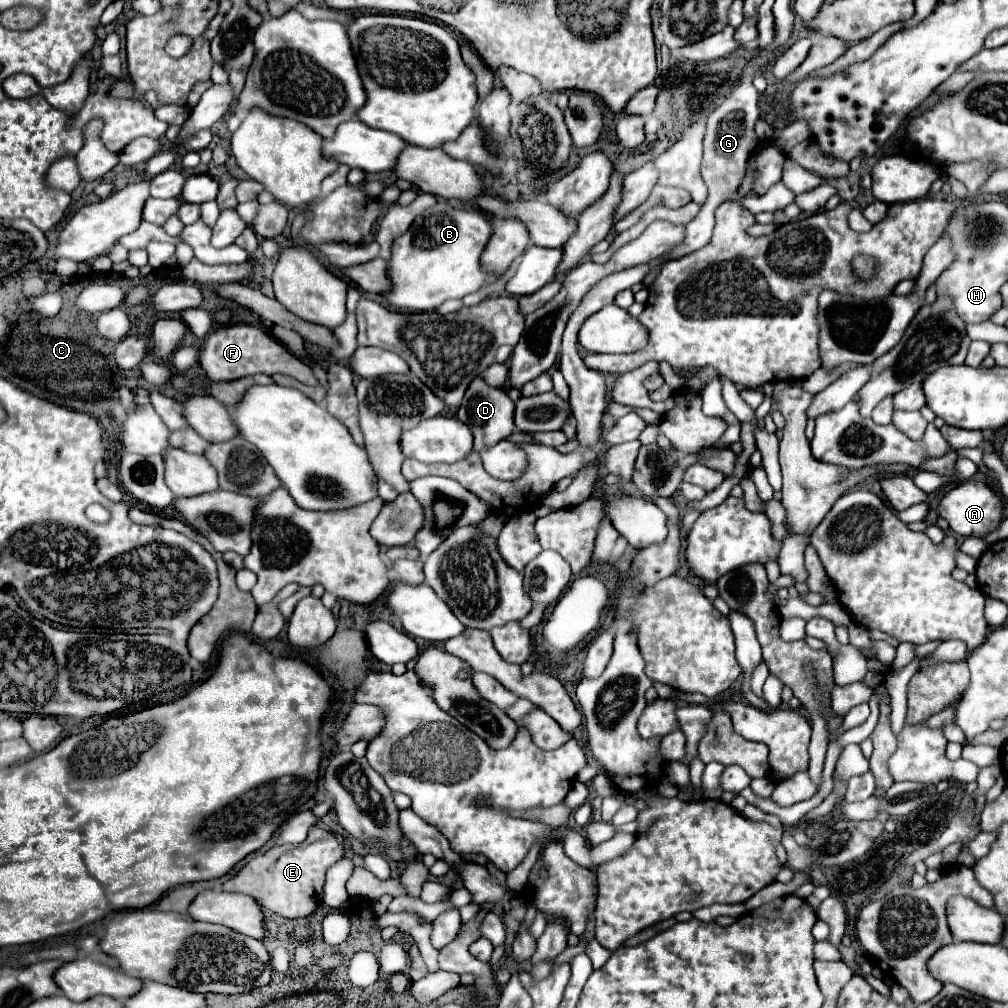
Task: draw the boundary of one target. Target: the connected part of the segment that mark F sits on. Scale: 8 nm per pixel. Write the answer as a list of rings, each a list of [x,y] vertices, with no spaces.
[[[249,323],[223,325],[217,331],[209,333],[199,349],[199,365],[203,367],[207,377],[215,381],[231,381],[255,373],[265,373],[265,375],[283,373],[295,377],[305,385],[317,385],[317,379],[303,361],[299,361],[293,353],[289,353],[289,349],[281,345],[277,339],[269,337],[261,327]]]

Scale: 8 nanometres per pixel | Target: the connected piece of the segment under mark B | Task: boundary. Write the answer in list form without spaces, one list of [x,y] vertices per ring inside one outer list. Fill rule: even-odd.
[[[437,201],[431,209],[421,213],[413,227],[395,239],[393,243],[393,255],[387,261],[387,279],[391,283],[391,289],[383,293],[385,301],[397,309],[407,313],[423,313],[423,311],[435,311],[441,303],[447,299],[463,299],[469,293],[475,293],[487,279],[479,267],[479,257],[487,245],[487,239],[491,235],[491,223],[483,211],[477,211],[475,207],[463,207],[455,205],[453,201]]]

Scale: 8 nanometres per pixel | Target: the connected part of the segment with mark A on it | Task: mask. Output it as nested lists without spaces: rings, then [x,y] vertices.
[[[963,481],[945,493],[945,497],[939,501],[937,513],[939,513],[939,517],[943,517],[951,525],[951,529],[957,535],[985,537],[989,531],[999,527],[999,523],[1003,519],[1003,505],[1001,505],[1001,499],[985,483]]]

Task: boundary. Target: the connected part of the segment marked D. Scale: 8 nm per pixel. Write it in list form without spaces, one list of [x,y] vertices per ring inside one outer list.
[[[475,377],[469,385],[469,389],[465,391],[463,403],[457,411],[459,421],[463,421],[475,437],[475,451],[493,447],[495,443],[499,443],[501,439],[505,439],[507,435],[511,435],[511,431],[515,431],[513,425],[513,401],[507,397],[505,389],[499,387],[491,387],[489,383],[483,383],[483,377]]]

